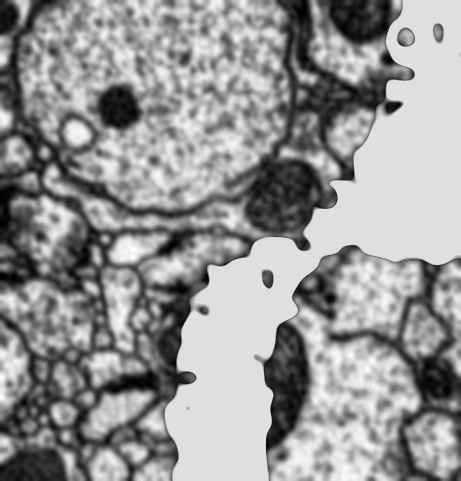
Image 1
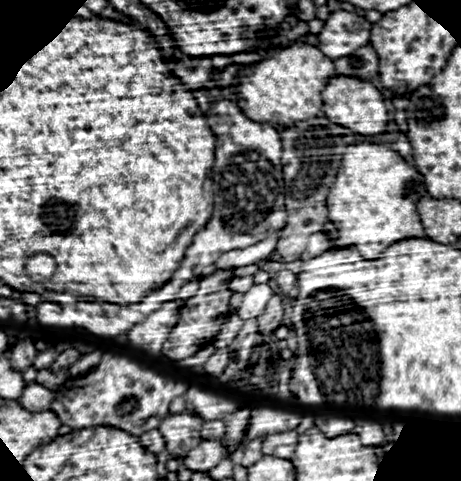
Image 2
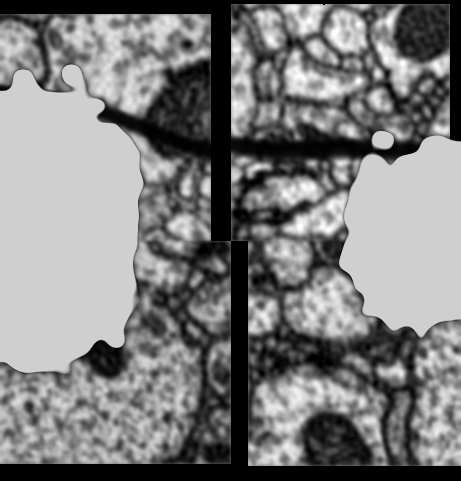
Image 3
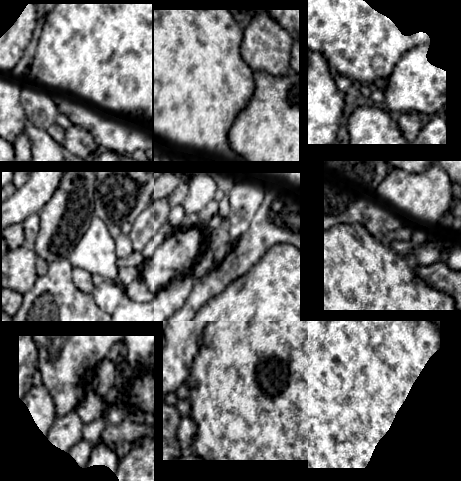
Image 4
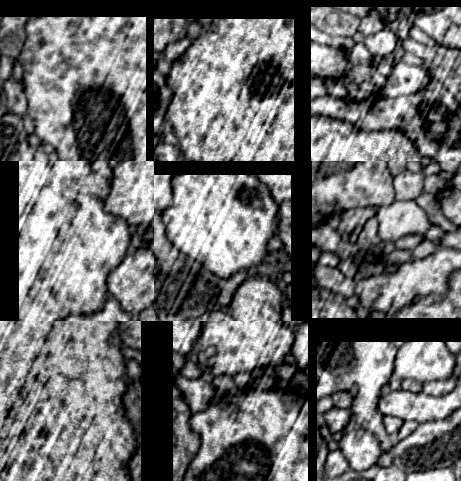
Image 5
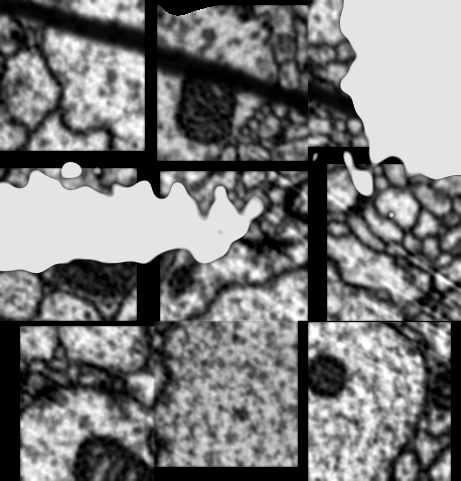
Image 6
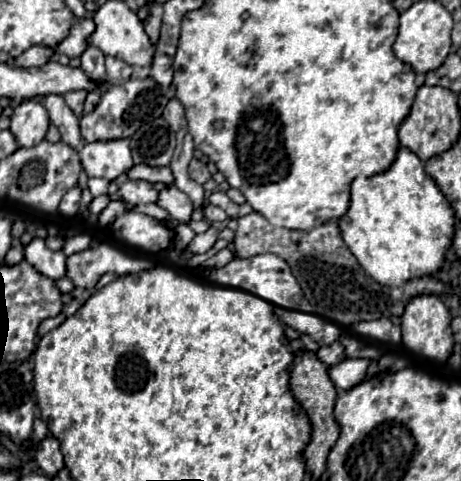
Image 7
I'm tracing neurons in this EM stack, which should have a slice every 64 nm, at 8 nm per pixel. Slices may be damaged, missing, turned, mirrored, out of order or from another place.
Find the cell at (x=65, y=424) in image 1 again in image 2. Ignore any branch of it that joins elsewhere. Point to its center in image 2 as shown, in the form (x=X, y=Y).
(x=204, y=456)

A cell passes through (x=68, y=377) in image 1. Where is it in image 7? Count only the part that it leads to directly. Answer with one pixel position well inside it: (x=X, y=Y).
(x=29, y=123)

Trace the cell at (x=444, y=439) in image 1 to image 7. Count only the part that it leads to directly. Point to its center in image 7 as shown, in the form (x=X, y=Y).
(x=424, y=39)

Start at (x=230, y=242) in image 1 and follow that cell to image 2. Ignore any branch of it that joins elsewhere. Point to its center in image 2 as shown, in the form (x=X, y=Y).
(x=202, y=316)

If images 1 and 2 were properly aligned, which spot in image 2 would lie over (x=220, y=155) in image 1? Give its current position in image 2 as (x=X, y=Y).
(x=170, y=197)

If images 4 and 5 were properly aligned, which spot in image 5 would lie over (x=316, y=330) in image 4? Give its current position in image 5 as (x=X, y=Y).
(x=41, y=397)

